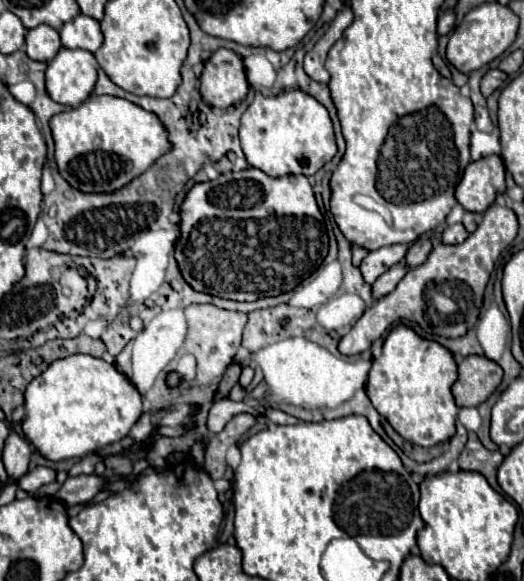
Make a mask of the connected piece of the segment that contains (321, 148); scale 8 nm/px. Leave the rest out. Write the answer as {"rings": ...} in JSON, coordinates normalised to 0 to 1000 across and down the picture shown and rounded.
{"rings":[[[571,151],[544,155],[529,165],[487,158],[483,176],[460,200],[456,238],[471,279],[521,306],[540,299],[597,303],[643,265],[643,241],[628,193],[605,169]]]}

